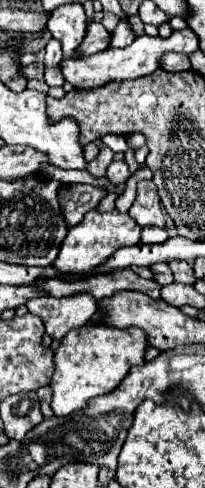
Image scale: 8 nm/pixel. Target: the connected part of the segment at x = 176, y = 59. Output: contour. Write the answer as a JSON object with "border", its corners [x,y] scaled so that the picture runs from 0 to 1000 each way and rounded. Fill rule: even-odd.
{"border":[[[824,109],[785,121],[785,137],[805,145],[893,145],[893,141],[922,141],[922,117],[912,113],[873,113],[873,109]]]}

